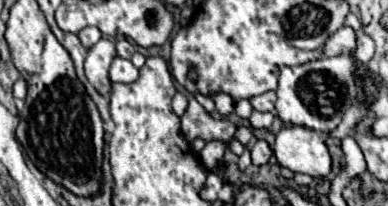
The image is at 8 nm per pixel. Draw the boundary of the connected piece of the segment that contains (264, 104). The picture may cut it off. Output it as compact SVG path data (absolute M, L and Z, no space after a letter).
M264 92L264 94L250 98L250 104L258 112L272 112L274 114L274 102L276 102L276 92Z

